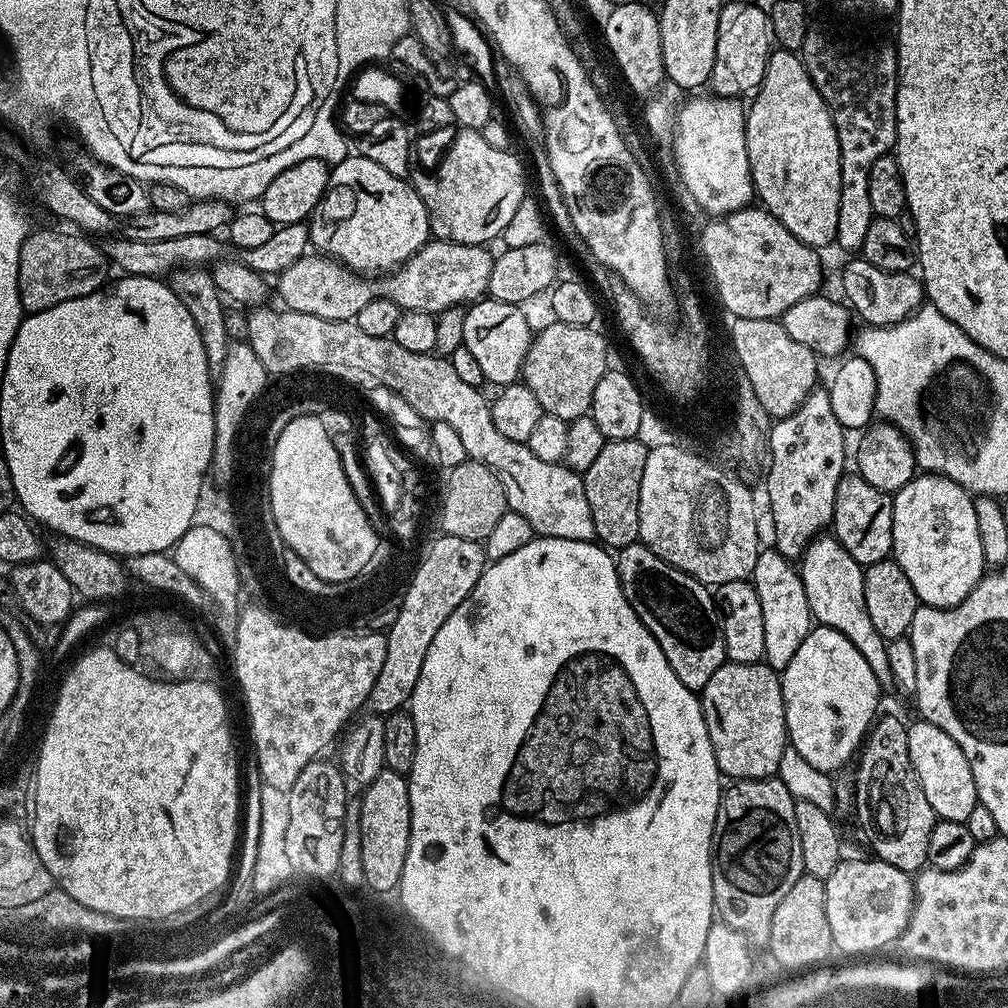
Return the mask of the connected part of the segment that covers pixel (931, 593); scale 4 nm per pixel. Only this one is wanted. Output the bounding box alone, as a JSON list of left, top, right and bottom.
[892,474,986,608]

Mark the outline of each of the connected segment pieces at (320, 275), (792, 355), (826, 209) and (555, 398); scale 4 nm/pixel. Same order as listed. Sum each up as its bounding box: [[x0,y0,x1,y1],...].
[[279,238,494,320],[732,318,818,418],[746,50,842,250],[522,322,609,421]]

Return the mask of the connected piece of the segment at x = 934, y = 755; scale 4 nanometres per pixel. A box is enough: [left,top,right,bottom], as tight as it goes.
[908,718,978,822]

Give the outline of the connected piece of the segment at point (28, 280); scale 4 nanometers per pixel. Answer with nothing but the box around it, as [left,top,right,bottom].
[18,228,110,313]

